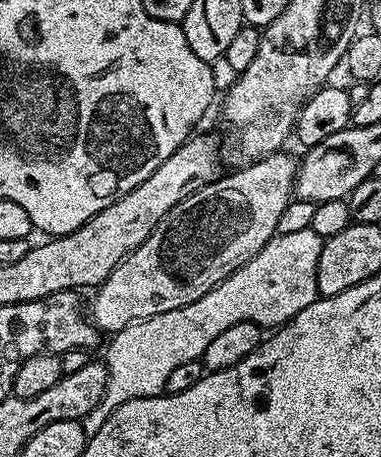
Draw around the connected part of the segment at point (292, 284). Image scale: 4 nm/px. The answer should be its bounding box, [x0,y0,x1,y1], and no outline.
[81,228,324,436]

